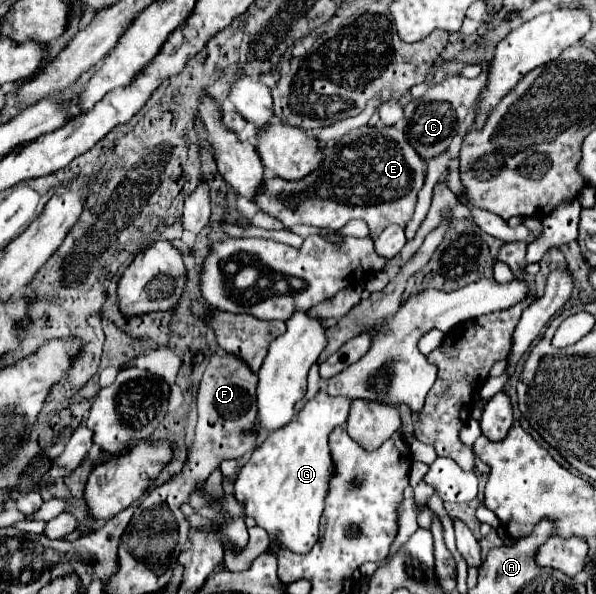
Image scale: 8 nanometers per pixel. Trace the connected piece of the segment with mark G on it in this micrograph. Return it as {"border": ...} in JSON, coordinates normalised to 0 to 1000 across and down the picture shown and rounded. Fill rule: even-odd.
{"border":[[[545,657],[498,697],[498,707],[458,724],[438,751],[424,758],[421,774],[394,805],[394,838],[411,845],[411,865],[424,869],[431,886],[455,899],[461,923],[475,919],[495,933],[515,933],[535,906],[535,872],[545,855],[552,808],[559,801],[559,774],[552,761],[552,731],[565,717],[579,717],[589,673],[552,667]],[[468,906],[468,919],[461,909]]]}

